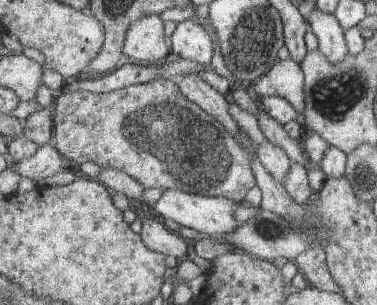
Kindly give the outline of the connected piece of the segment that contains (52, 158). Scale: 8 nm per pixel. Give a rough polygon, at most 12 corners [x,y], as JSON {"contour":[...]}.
{"contour":[[56,145],[40,146],[17,164],[19,175],[35,181],[55,177],[70,164]]}

